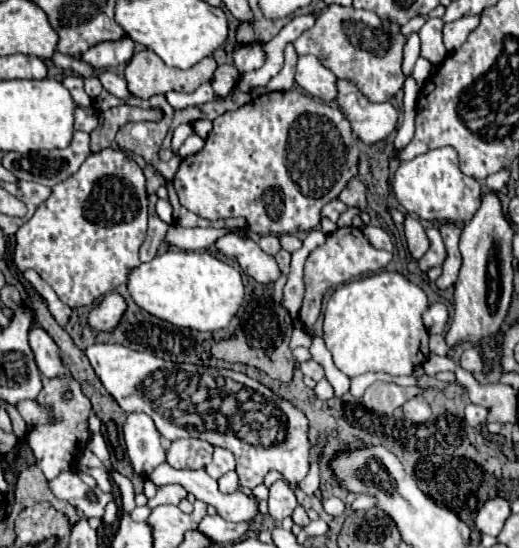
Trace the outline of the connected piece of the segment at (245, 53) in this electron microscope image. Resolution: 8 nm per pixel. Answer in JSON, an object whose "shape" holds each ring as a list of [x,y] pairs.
{"shape":[[[249,44],[249,46],[239,48],[233,56],[233,62],[235,62],[235,68],[239,72],[251,72],[251,70],[261,68],[263,66],[263,48],[261,48],[261,44]]]}

